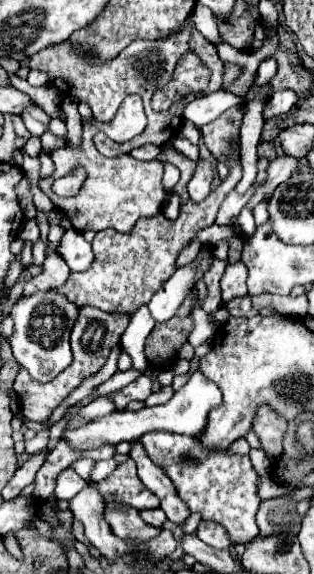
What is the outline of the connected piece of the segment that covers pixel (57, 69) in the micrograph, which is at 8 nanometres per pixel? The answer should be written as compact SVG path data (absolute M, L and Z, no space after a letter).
M192 23L184 31L174 33L166 39L134 41L116 59L112 59L106 65L94 67L92 63L78 57L68 45L64 47L64 43L60 43L60 45L42 49L36 55L32 55L28 67L44 71L48 75L48 83L52 87L56 87L62 95L86 101L94 113L94 119L106 123L106 121L114 119L124 97L138 93L144 101L150 101L154 91L158 87L164 87L172 79L172 73L174 73L178 59L184 57L186 53L198 55L200 61L204 63L204 67L210 69L212 77L210 77L208 88L204 91L205 94L210 91L218 91L220 83L222 83L222 61L218 57L216 47Z

